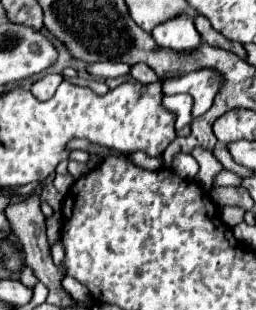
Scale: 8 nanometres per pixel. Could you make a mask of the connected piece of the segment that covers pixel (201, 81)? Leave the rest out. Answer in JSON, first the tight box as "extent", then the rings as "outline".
{"extent":[162,70,222,118],"outline":[[[198,70],[176,80],[162,80],[162,94],[178,94],[178,92],[190,94],[194,100],[192,118],[196,118],[210,108],[220,86],[222,76],[218,76],[214,70]]]}

